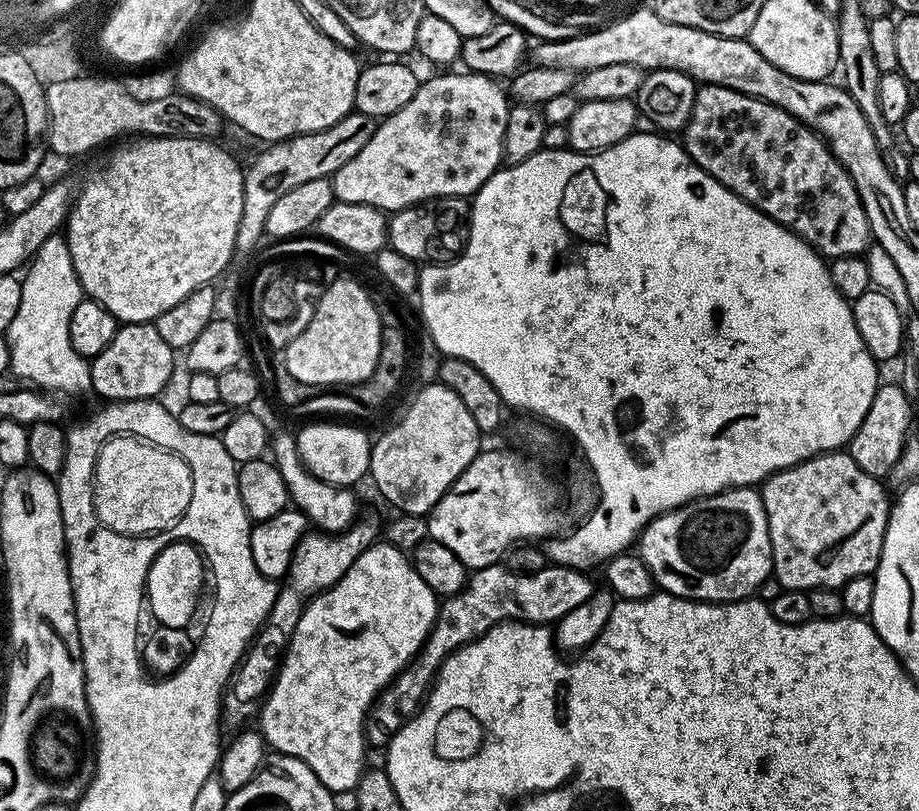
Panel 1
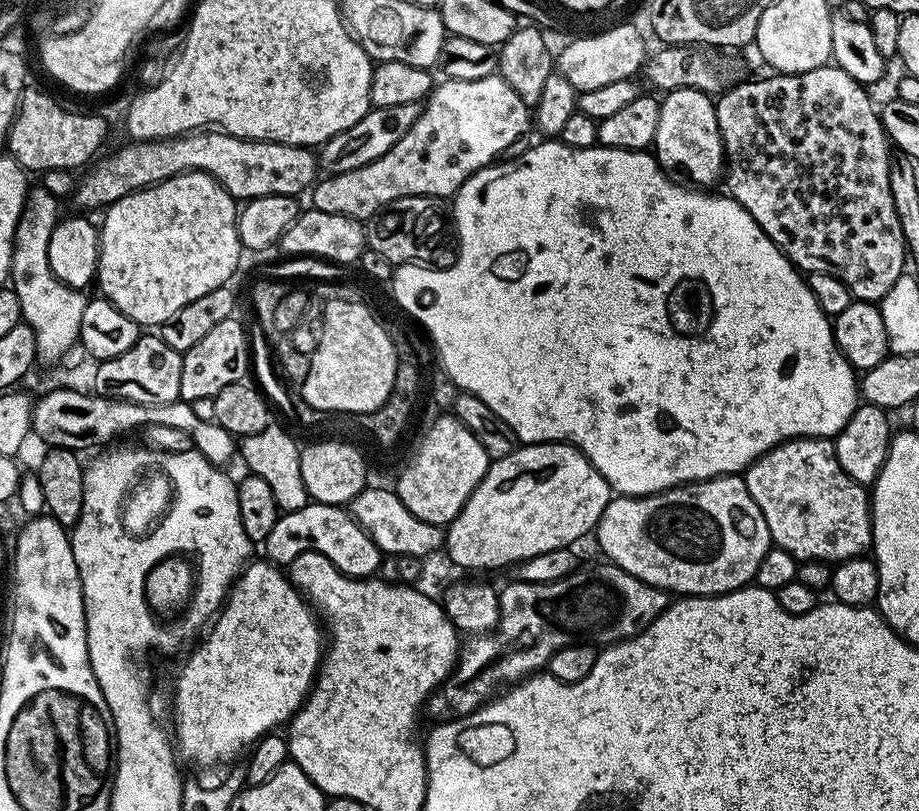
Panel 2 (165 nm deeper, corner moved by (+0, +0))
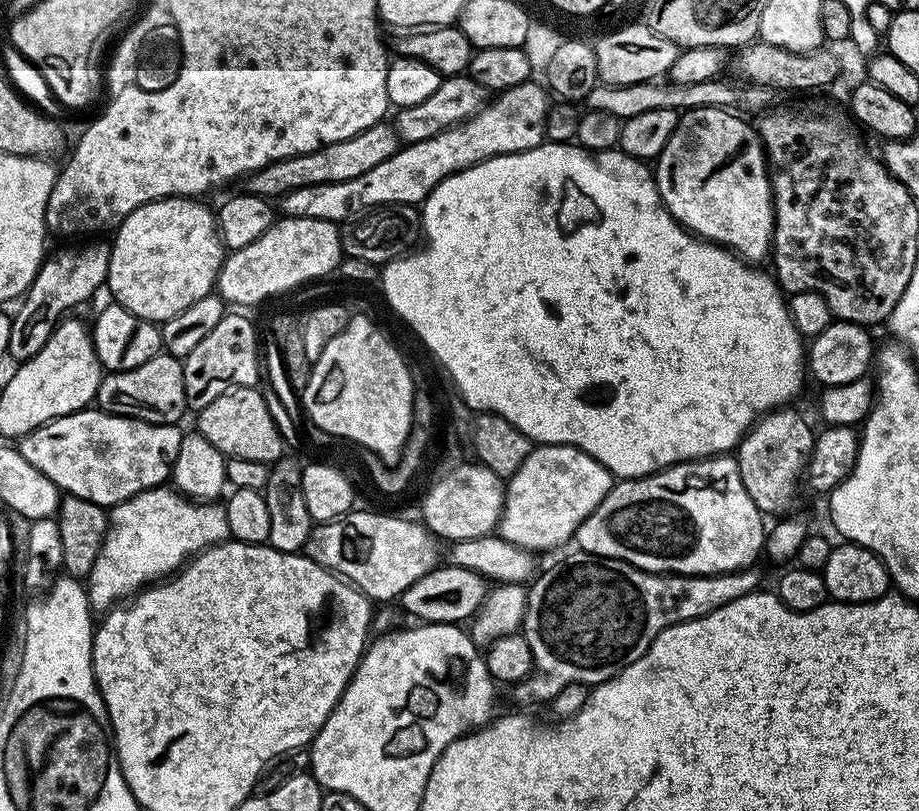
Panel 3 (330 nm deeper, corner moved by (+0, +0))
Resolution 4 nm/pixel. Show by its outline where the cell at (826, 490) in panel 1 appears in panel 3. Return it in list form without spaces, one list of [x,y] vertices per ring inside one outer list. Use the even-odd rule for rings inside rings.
[[[785,406],[761,416],[748,429],[734,452],[736,465],[742,474],[742,486],[746,486],[746,494],[754,498],[764,514],[784,514],[791,509],[788,507],[796,500],[796,487],[802,484],[812,453],[814,428],[808,425],[808,420],[802,413],[795,412],[794,409],[795,407]]]

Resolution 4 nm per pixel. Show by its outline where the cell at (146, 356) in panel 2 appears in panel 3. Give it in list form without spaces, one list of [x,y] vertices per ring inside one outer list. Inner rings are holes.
[[[161,354],[150,358],[143,366],[134,366],[134,370],[107,373],[98,386],[94,404],[111,416],[129,416],[151,424],[180,422],[188,408],[181,357]]]

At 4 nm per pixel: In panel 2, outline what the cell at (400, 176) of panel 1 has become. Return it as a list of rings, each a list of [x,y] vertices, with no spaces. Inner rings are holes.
[[[495,74],[473,81],[441,79],[423,101],[414,126],[410,126],[405,136],[391,150],[386,150],[382,158],[374,158],[374,162],[366,166],[358,166],[358,170],[333,172],[317,179],[310,192],[311,207],[326,210],[326,214],[342,214],[364,222],[403,196],[455,197],[457,190],[474,173],[499,161],[511,144],[518,143],[527,134],[528,128],[530,132],[530,106],[518,98],[518,90],[514,90],[503,76]]]

